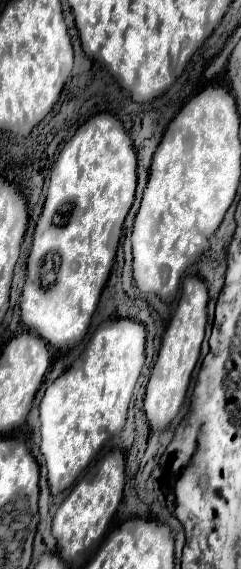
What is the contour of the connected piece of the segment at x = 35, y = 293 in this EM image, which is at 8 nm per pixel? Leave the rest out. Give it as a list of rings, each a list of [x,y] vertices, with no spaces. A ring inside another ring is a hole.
[[[99,113],[85,121],[55,161],[43,213],[37,221],[33,247],[27,257],[27,281],[21,295],[21,321],[55,349],[73,347],[89,331],[119,247],[123,221],[135,199],[135,169],[137,155],[133,141],[121,121],[111,113]],[[63,205],[71,207],[69,221],[57,227],[51,219]],[[43,249],[61,255],[59,279],[49,289],[43,289],[39,279]]]

